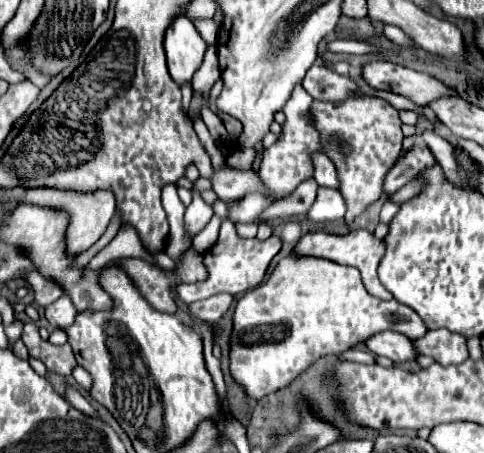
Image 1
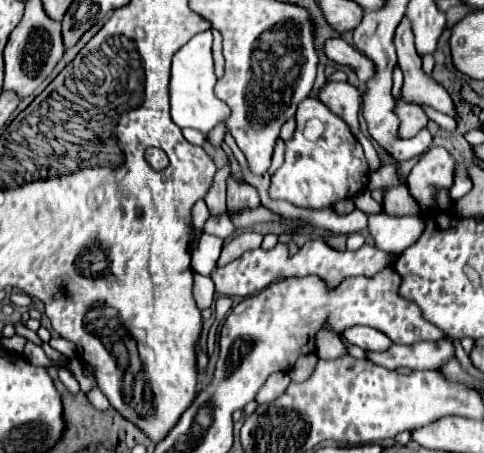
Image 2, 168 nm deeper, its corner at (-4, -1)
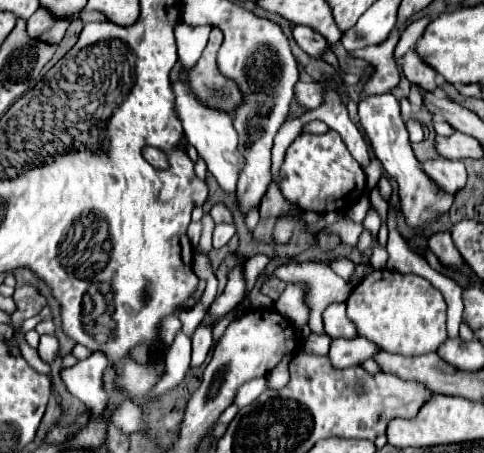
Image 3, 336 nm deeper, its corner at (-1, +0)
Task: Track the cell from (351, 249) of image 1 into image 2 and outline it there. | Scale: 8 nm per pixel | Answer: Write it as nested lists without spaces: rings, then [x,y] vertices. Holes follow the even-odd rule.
[[[310,240],[306,242],[294,256],[288,256],[288,246],[278,242],[272,250],[250,250],[246,252],[242,258],[230,262],[224,268],[216,268],[212,272],[212,280],[216,284],[216,292],[224,294],[228,298],[246,298],[246,296],[254,296],[260,290],[264,290],[266,286],[270,286],[274,280],[288,278],[288,277],[304,277],[310,274],[316,274],[318,278],[324,278],[326,286],[330,290],[334,290],[344,278],[348,276],[374,276],[376,272],[380,272],[382,268],[392,266],[392,254],[390,252],[382,252],[376,246],[362,246],[356,252],[338,252],[332,250],[328,244],[324,244],[322,240]]]

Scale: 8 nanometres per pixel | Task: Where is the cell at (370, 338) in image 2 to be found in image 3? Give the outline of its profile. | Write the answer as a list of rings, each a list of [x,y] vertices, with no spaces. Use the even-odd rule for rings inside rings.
[[[345,303],[329,305],[325,309],[325,313],[323,313],[323,323],[325,323],[325,331],[333,339],[353,339],[353,337],[359,337],[355,323],[349,321],[349,317],[345,315]]]

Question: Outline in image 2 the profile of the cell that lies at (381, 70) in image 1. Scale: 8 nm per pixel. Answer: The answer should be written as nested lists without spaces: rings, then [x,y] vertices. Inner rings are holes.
[[[328,38],[324,42],[324,54],[326,54],[326,58],[330,58],[336,64],[354,68],[362,86],[374,74],[372,62],[368,58],[364,58],[364,54],[354,50],[350,44],[346,44],[342,38]]]

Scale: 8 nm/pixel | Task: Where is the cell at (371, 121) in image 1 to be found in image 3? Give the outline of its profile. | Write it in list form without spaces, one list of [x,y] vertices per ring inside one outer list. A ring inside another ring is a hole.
[[[407,119],[405,121],[405,125],[407,125],[407,129],[409,129],[409,135],[411,135],[411,141],[413,143],[419,143],[419,141],[423,141],[423,125],[417,121],[417,119]]]

